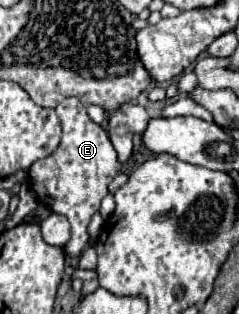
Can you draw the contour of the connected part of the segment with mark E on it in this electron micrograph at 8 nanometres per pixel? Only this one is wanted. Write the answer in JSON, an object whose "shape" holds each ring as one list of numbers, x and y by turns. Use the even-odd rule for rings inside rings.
{"shape":[[69,97,57,105,57,115,63,127,63,137,57,151,45,159,35,161,29,167,29,185,37,195,37,201,59,215,65,215,71,225,71,239,63,247,63,255,79,257,89,241,87,225,93,213,99,211,101,199,109,193,107,185,121,171,121,163,117,161,117,153,103,131,101,125,93,123,87,115,85,105,77,101,77,97]]}

